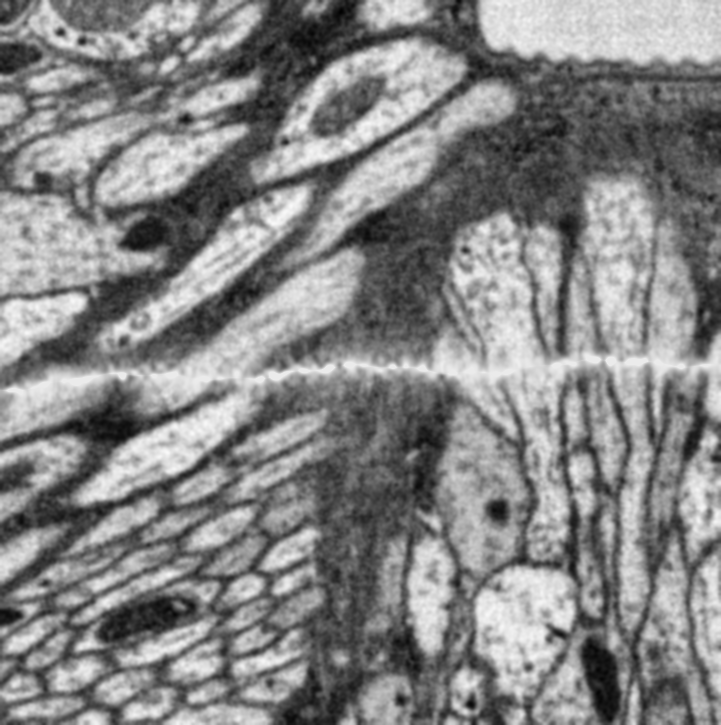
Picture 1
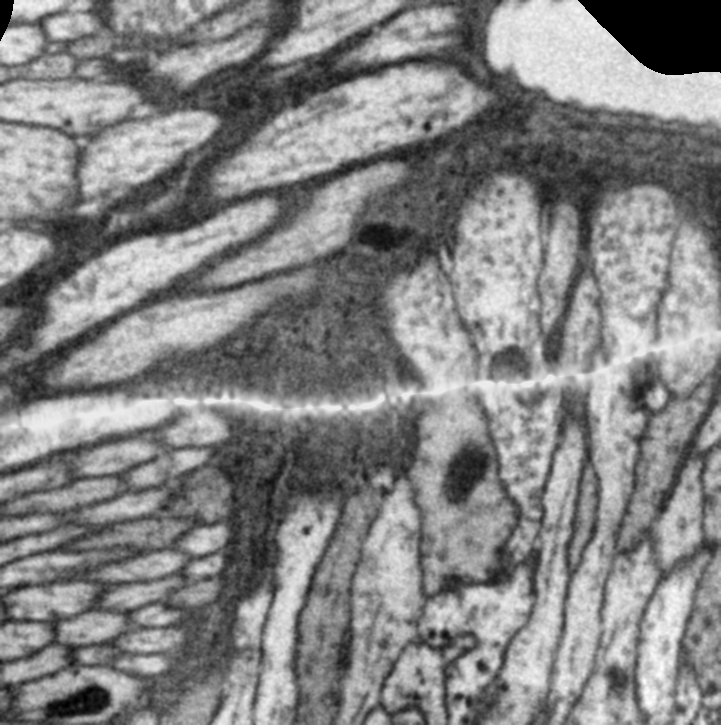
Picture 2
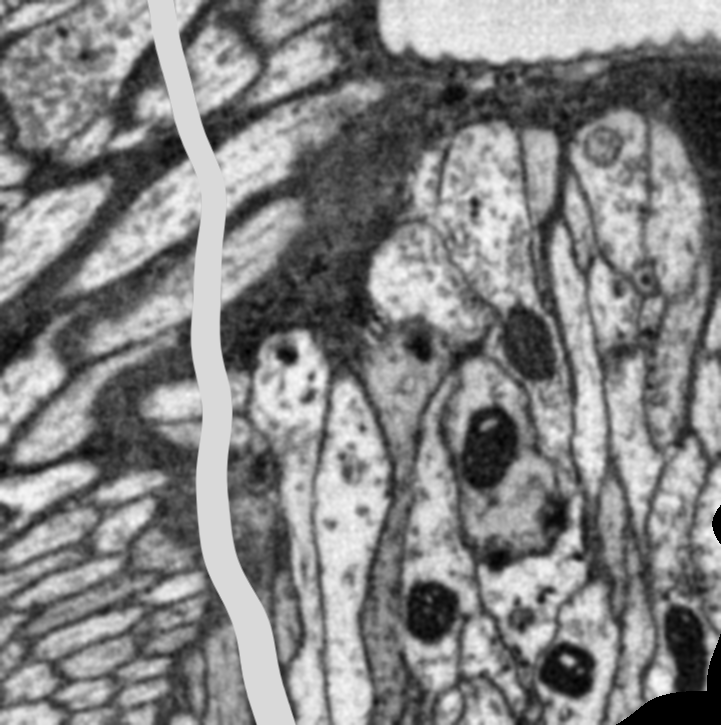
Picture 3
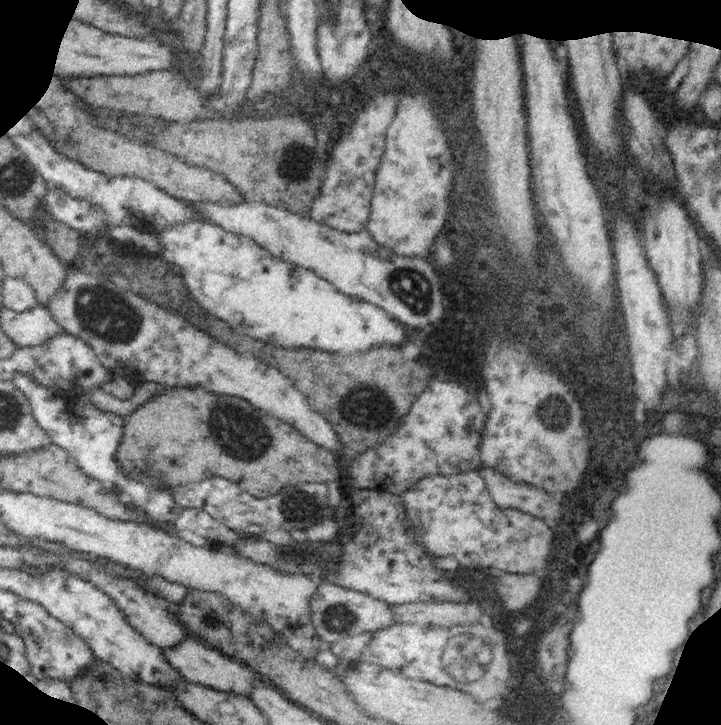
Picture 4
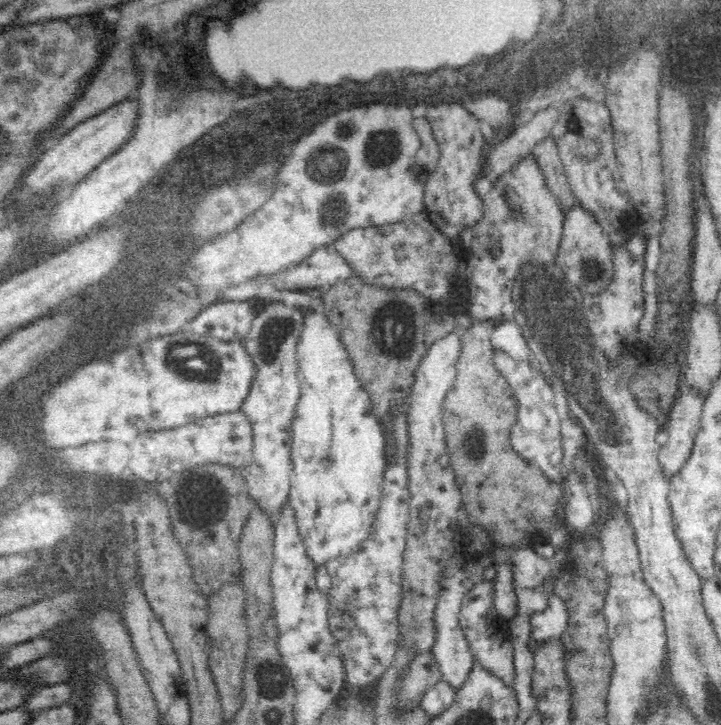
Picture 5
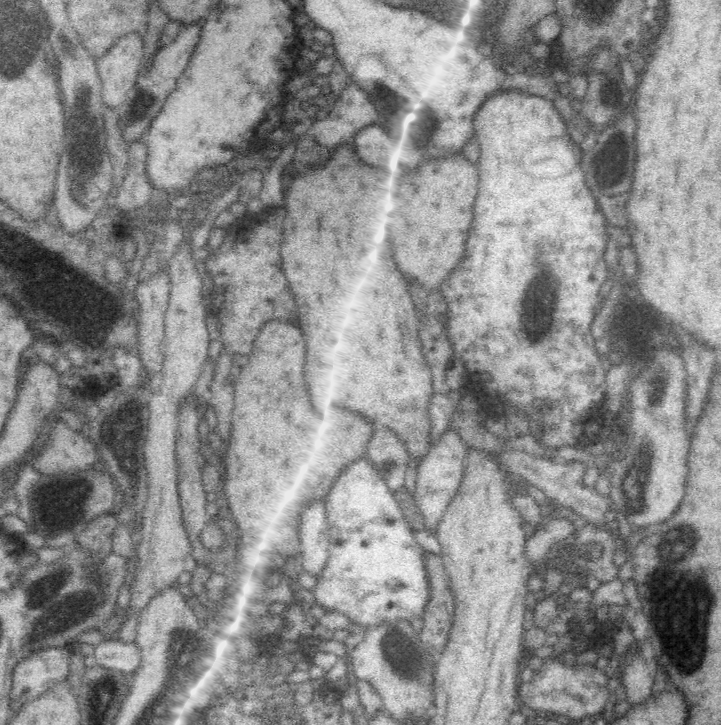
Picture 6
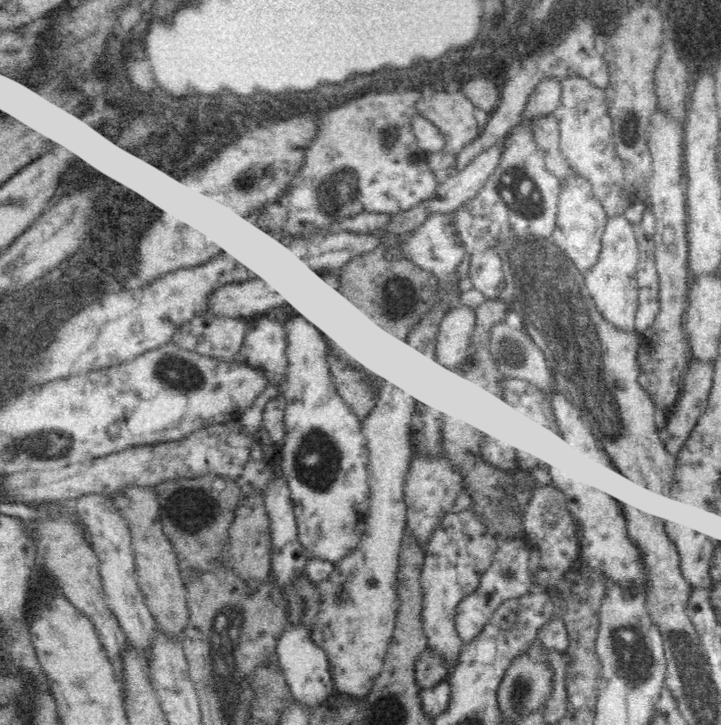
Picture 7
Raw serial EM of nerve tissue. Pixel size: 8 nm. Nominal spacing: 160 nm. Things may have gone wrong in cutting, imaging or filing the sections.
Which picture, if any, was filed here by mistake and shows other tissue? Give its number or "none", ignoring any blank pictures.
6

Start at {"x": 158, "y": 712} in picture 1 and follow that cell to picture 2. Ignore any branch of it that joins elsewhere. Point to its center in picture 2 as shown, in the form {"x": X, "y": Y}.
{"x": 52, "y": 658}

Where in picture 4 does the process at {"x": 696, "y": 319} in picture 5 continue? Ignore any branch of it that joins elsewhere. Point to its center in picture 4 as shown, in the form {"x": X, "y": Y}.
{"x": 196, "y": 662}

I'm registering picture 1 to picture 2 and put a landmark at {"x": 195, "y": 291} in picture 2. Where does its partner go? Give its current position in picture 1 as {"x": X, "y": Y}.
{"x": 185, "y": 323}

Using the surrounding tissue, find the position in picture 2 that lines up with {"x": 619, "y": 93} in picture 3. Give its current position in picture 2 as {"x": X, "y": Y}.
{"x": 646, "y": 150}

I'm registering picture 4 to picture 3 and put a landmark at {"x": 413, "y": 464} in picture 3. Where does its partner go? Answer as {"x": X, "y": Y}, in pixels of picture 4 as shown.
{"x": 250, "y": 355}

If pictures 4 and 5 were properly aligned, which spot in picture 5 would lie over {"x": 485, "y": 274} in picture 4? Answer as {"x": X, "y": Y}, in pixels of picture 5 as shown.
{"x": 230, "y": 284}

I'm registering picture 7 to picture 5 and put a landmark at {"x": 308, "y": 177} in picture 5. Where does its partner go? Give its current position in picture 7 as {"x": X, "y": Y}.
{"x": 314, "y": 167}

